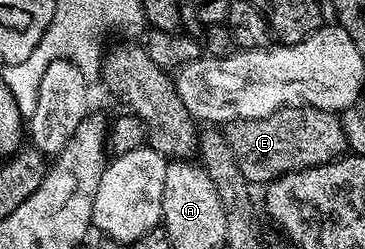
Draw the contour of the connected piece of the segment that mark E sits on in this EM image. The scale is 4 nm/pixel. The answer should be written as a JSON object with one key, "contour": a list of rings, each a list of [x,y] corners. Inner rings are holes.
{"contour":[[[288,105],[260,119],[230,121],[224,126],[224,134],[240,171],[250,183],[269,183],[284,173],[337,161],[348,149],[341,116],[307,105]]]}

